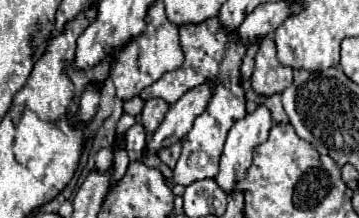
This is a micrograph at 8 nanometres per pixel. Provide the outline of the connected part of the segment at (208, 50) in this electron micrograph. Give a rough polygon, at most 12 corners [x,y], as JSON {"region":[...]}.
{"region":[[218,17],[180,27],[184,65],[140,97],[174,105],[212,85],[182,139],[174,183],[216,177],[230,127],[246,115],[246,45]]}

